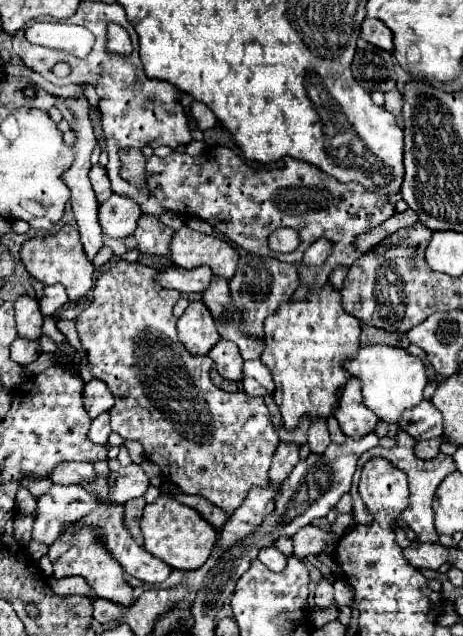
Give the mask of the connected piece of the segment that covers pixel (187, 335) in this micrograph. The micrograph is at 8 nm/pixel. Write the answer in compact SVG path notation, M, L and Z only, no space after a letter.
M192 301L184 315L178 319L178 339L190 355L208 355L208 351L220 341L208 307L200 301Z

